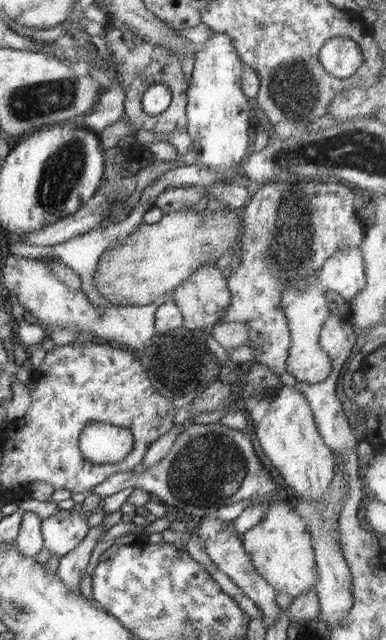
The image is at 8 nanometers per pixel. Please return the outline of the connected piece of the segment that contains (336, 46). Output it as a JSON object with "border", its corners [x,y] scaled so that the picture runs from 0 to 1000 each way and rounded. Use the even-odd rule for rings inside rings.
{"border":[[[860,58],[837,69],[824,94],[858,119],[899,123],[925,111],[943,89],[930,69],[912,61]]]}

